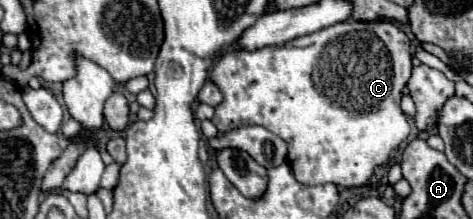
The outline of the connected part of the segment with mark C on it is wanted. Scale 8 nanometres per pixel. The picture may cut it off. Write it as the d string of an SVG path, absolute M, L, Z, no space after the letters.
M345 21L345 23L335 23L327 29L321 29L317 33L305 35L303 39L297 39L293 43L285 43L285 45L271 45L271 47L263 47L257 51L247 51L247 49L239 49L239 51L231 51L225 53L213 67L211 71L211 81L217 83L217 87L221 87L223 91L223 103L215 107L215 117L213 117L213 125L221 131L233 131L235 127L245 127L245 125L261 125L265 129L269 129L271 133L279 135L281 139L287 141L289 145L289 165L293 169L293 175L299 183L303 185L321 185L321 183L335 183L337 187L359 187L365 185L369 181L369 177L373 175L373 169L379 165L385 165L389 161L391 151L395 151L409 135L409 123L399 107L401 101L401 91L409 81L411 75L411 53L409 53L409 37L405 35L405 31L395 23L395 21Z

